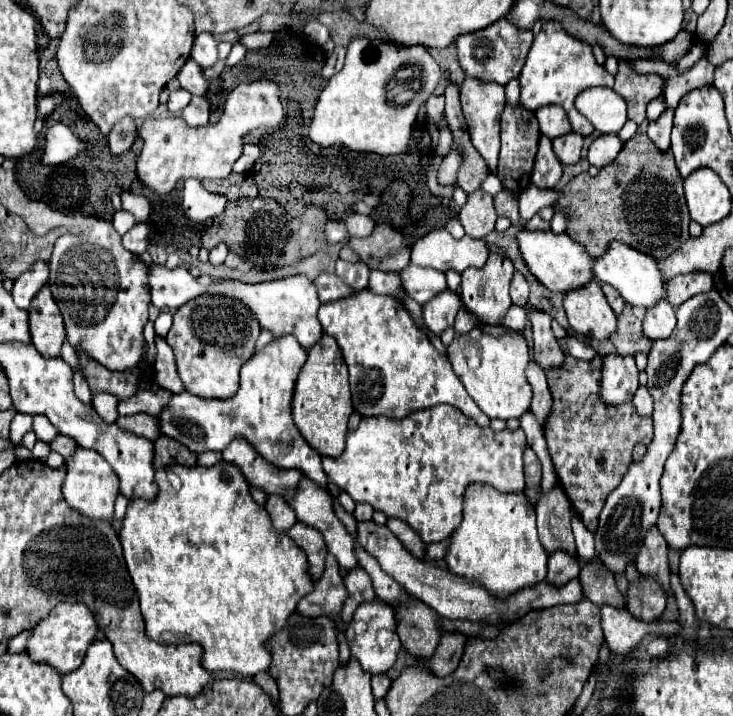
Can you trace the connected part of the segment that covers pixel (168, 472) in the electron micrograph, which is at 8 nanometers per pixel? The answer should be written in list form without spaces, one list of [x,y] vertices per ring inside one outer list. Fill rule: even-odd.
[[[220,461],[210,469],[200,467],[200,465],[196,465],[196,467],[172,465],[170,469],[158,469],[154,479],[158,485],[156,497],[152,501],[130,499],[128,511],[122,519],[122,529],[118,533],[122,549],[124,549],[124,561],[126,561],[128,573],[132,577],[132,583],[136,587],[136,593],[140,599],[146,635],[150,639],[162,641],[166,645],[178,645],[178,643],[202,645],[202,649],[204,649],[202,667],[206,671],[234,671],[234,673],[246,675],[246,677],[252,677],[260,671],[268,671],[270,651],[266,649],[266,641],[270,639],[270,633],[274,633],[274,629],[282,629],[282,625],[286,623],[286,617],[290,613],[294,613],[294,605],[306,595],[306,589],[310,589],[312,577],[308,575],[308,569],[306,569],[306,555],[302,553],[302,549],[298,549],[298,545],[294,545],[294,541],[290,541],[288,533],[280,533],[272,527],[272,521],[270,521],[266,509],[252,499],[248,481],[242,477],[242,473],[238,473],[238,469],[234,469],[234,465],[226,465],[226,461]]]

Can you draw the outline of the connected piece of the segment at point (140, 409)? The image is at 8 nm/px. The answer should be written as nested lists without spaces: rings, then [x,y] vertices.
[[[158,389],[158,391],[138,391],[134,397],[120,401],[118,413],[120,415],[136,415],[136,413],[148,413],[154,415],[158,411],[158,405],[162,405],[170,397],[170,391]]]

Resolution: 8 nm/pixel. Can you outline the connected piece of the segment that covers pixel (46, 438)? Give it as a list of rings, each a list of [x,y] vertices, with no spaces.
[[[42,415],[34,417],[34,427],[32,429],[34,429],[38,441],[44,441],[44,443],[50,443],[58,435],[58,431],[54,429],[54,425],[50,425],[48,417],[42,417]]]

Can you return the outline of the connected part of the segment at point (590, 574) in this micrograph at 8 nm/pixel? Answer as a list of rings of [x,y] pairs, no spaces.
[[[592,559],[584,563],[580,575],[578,575],[584,597],[590,599],[596,605],[612,605],[616,609],[624,609],[624,597],[616,587],[614,573],[610,573],[598,559]]]

